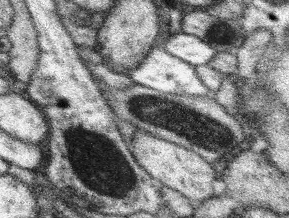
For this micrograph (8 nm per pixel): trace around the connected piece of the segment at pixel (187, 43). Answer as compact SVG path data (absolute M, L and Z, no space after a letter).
M185 33L168 37L163 49L173 57L178 57L181 61L186 61L194 66L209 64L217 52L199 37Z

